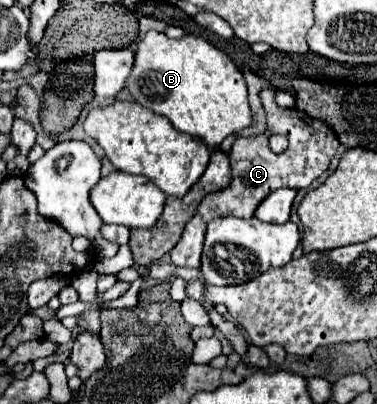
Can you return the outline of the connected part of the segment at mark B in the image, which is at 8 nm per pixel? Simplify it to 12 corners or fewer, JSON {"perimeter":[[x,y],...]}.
{"perimeter":[[148,31],[126,87],[218,147],[252,123],[244,73],[196,35]]}

